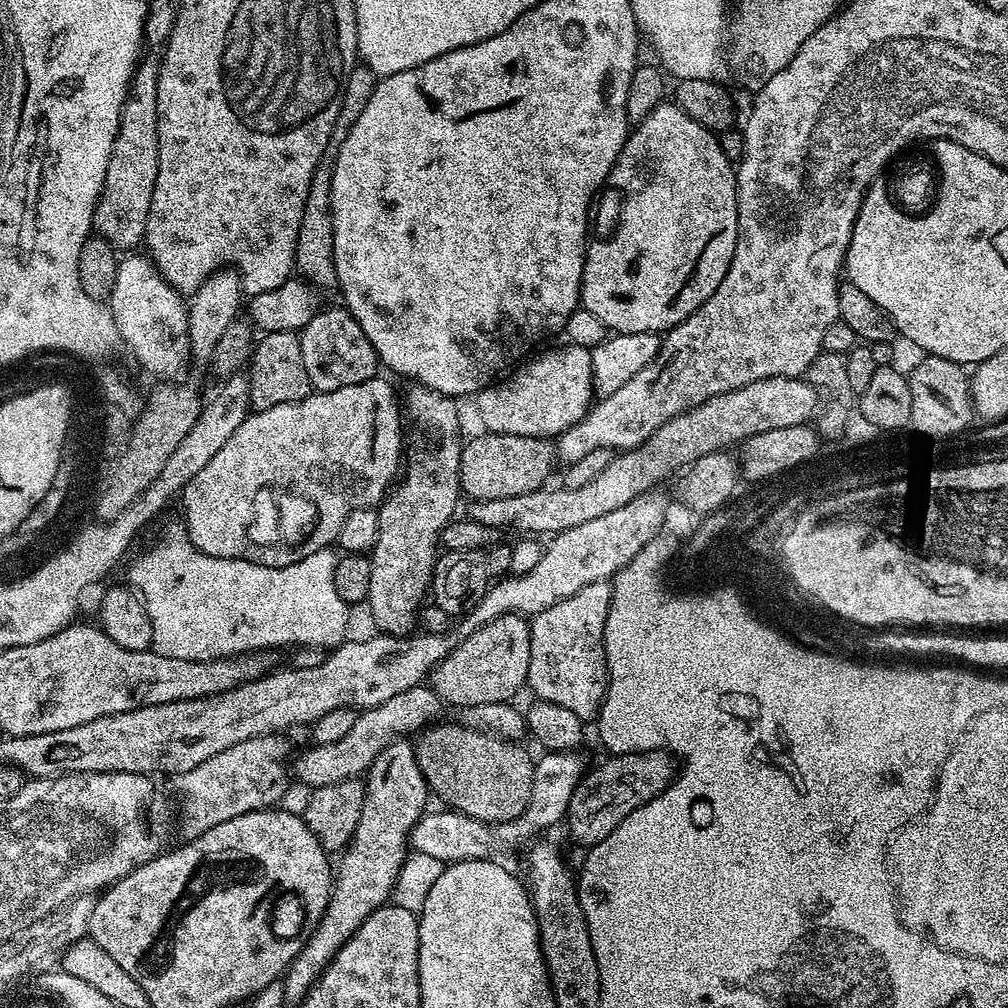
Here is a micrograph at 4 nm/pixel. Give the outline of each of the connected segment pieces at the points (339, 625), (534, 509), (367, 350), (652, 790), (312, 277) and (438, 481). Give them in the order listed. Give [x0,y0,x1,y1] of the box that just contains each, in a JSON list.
[[127,531,350,660],[471,376,820,538],[299,308,380,392],[566,750,674,846],[295,66,378,290],[366,383,462,636]]

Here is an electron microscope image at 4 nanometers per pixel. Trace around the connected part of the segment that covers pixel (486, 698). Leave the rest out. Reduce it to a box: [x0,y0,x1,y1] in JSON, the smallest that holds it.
[430,612,530,710]

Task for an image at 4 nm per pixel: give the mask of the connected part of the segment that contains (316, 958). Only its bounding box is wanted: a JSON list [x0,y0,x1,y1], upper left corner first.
[282,739,430,1002]

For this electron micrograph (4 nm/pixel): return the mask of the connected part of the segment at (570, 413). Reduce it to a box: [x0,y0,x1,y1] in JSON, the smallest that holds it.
[475,344,594,438]

